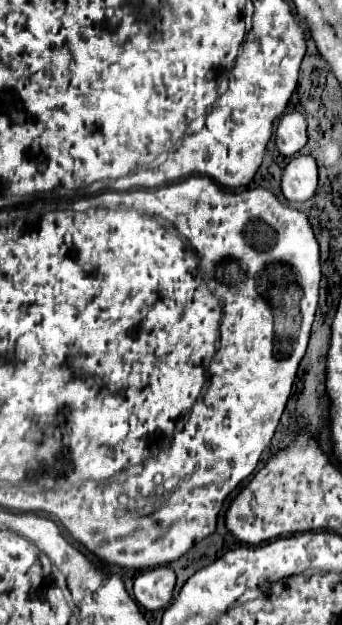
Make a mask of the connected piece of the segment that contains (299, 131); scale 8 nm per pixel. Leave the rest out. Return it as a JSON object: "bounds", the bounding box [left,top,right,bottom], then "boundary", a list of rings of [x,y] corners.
{"bounds":[276,113,308,155],"boundary":[[[286,113],[276,127],[276,147],[282,155],[298,153],[308,141],[306,119],[302,113]]]}

